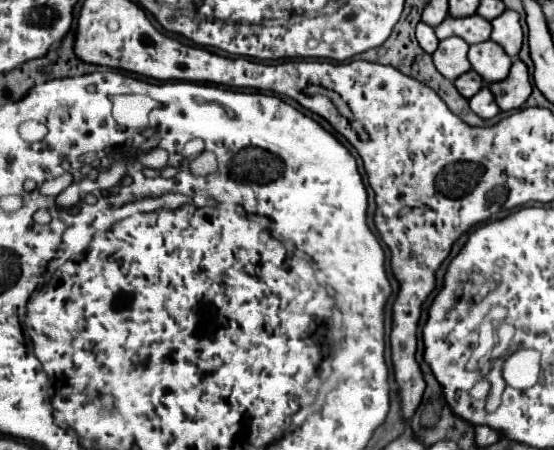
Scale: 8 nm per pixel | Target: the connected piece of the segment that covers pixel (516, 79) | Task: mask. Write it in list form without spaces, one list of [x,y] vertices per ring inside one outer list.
[[[515,58],[511,72],[505,80],[495,82],[489,86],[501,110],[517,110],[525,104],[531,94],[531,82],[527,66],[521,58]]]

